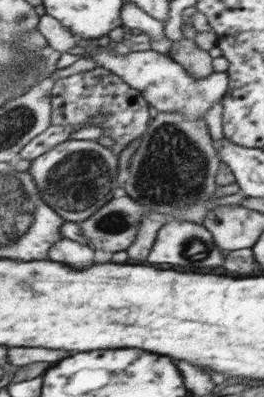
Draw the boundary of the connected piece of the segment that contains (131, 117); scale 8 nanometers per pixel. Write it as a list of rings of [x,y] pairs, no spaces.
[[[90,67],[88,71],[55,81],[51,89],[51,125],[81,125],[97,113],[105,115],[99,127],[104,137],[110,137],[116,143],[116,151],[124,150],[134,139],[143,135],[152,124],[154,114],[140,91],[106,68]]]

